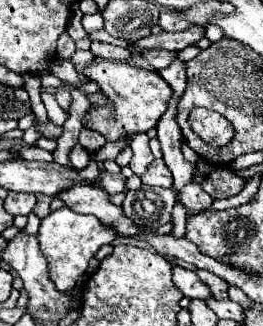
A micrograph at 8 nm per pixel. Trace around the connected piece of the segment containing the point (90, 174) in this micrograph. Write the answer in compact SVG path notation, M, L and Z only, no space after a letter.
M95 153L90 154L90 162L87 167L80 170L80 176L89 183L93 183L98 177L99 170L95 162Z

